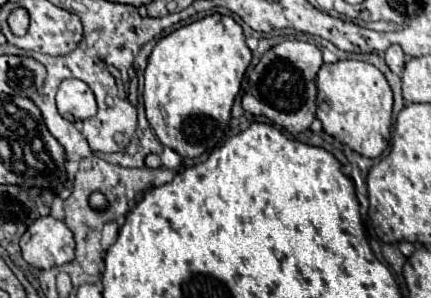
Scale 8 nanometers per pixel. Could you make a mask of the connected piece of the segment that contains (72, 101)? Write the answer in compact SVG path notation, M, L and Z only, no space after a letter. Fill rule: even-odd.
M64 80L58 88L56 104L60 116L70 122L86 120L96 114L96 98L82 80Z

